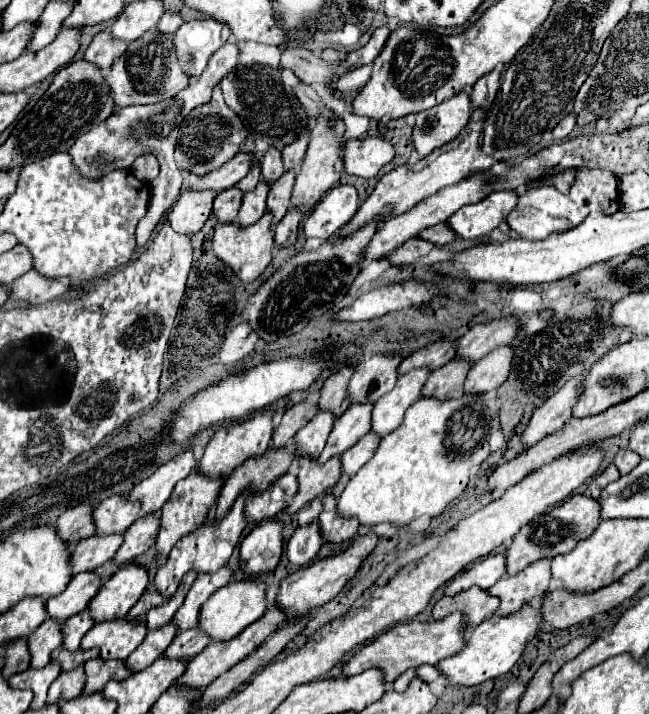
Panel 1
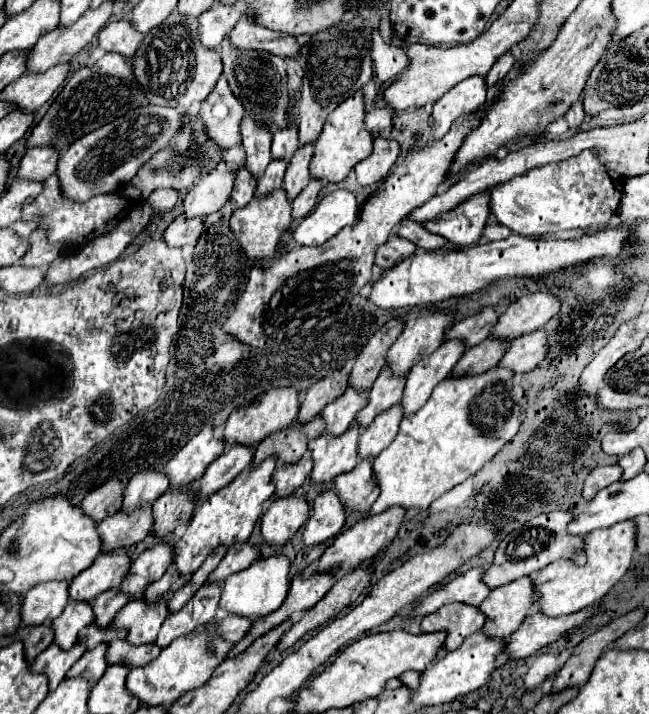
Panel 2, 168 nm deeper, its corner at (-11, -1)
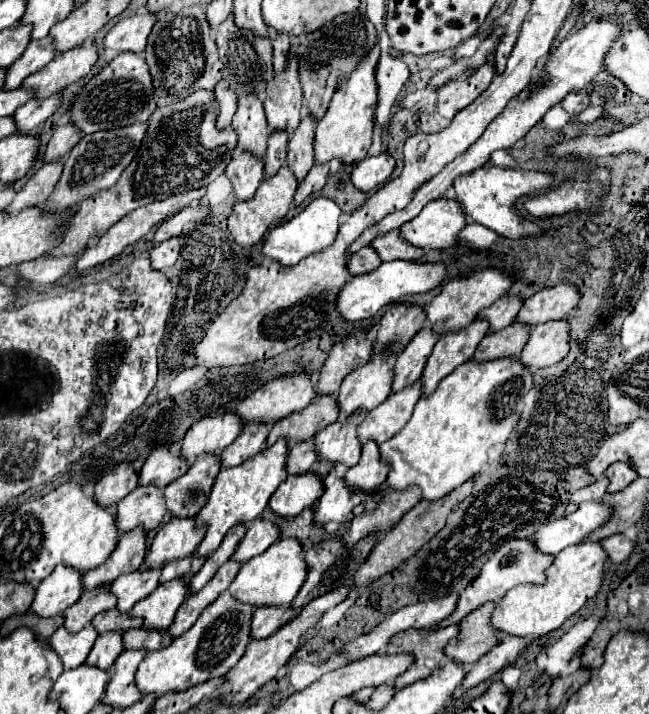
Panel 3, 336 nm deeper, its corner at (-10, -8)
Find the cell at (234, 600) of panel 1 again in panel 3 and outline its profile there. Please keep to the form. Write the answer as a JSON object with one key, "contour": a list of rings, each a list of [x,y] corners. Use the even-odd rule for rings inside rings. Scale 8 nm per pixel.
{"contour":[[[283,538],[275,544],[271,544],[271,548],[267,548],[263,554],[251,558],[247,564],[241,566],[241,570],[237,572],[235,580],[229,586],[231,596],[237,602],[249,604],[253,608],[259,606],[289,606],[291,600],[297,596],[303,578],[307,576],[307,566],[303,560],[303,550],[301,544],[293,538]]]}

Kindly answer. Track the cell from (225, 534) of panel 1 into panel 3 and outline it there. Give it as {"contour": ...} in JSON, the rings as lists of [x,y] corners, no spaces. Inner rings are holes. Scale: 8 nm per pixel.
{"contour":[[[279,440],[275,446],[259,452],[251,460],[247,460],[245,464],[219,472],[207,504],[201,508],[201,512],[195,518],[197,528],[205,528],[205,536],[195,552],[199,558],[207,558],[209,554],[213,554],[219,548],[223,536],[235,524],[255,522],[255,518],[265,510],[271,494],[287,478],[285,460],[287,460],[287,442]]]}

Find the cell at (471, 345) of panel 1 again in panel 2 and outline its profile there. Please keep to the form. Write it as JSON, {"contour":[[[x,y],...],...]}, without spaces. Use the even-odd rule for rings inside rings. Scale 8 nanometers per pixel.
{"contour":[[[530,293],[508,305],[502,313],[498,325],[492,331],[492,337],[516,339],[528,331],[544,327],[560,311],[560,301],[552,293]]]}

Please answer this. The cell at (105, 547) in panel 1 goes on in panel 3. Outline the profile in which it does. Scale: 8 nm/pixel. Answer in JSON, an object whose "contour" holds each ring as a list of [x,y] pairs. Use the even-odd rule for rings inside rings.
{"contour":[[[137,486],[117,504],[115,526],[119,532],[131,532],[137,526],[151,532],[161,524],[165,512],[163,490],[155,486]]]}

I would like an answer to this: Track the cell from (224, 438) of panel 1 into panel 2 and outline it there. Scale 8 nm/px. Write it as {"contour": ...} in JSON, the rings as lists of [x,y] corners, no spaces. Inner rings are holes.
{"contour":[[[276,387],[276,389],[270,389],[268,393],[262,393],[256,401],[252,401],[252,405],[240,407],[240,409],[236,409],[228,417],[226,429],[224,429],[224,441],[256,447],[270,433],[276,433],[276,431],[286,429],[288,425],[292,425],[294,419],[296,419],[296,415],[298,415],[298,409],[300,409],[298,389],[294,389],[294,387]]]}

